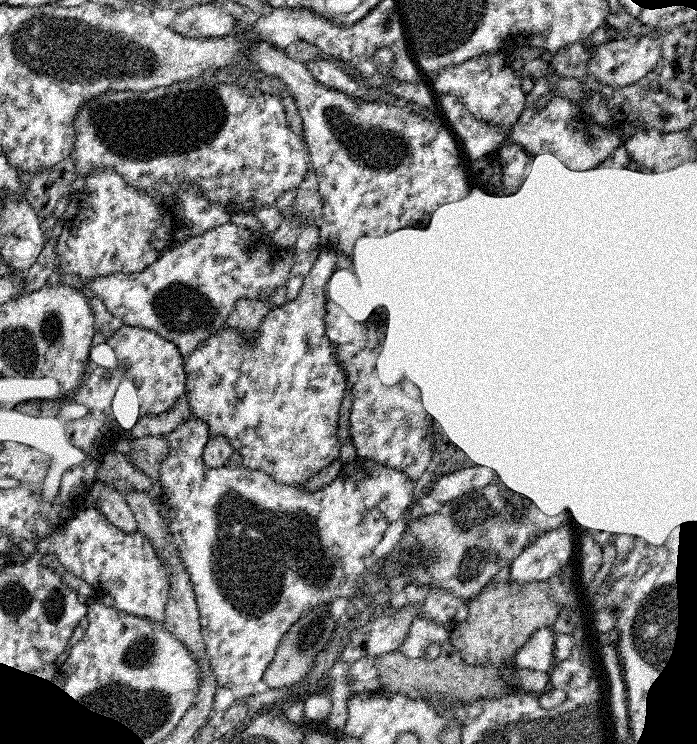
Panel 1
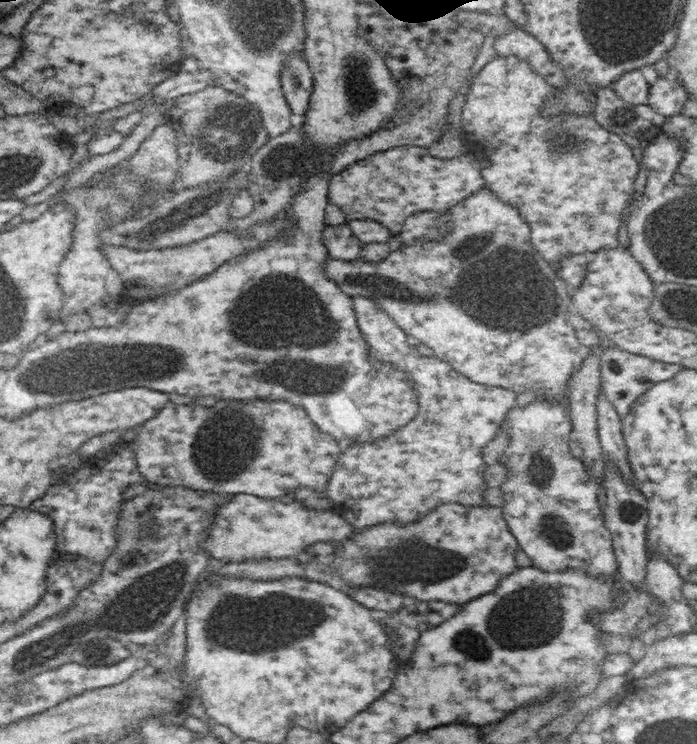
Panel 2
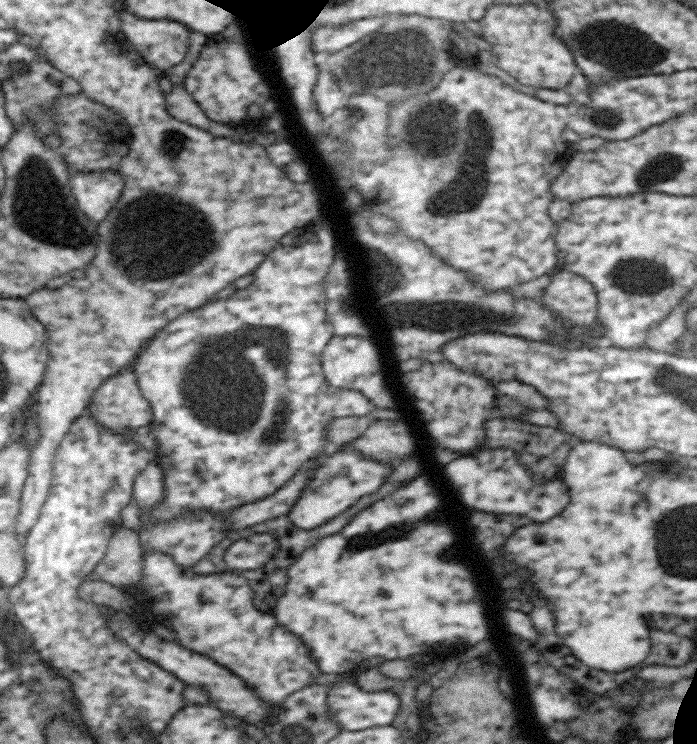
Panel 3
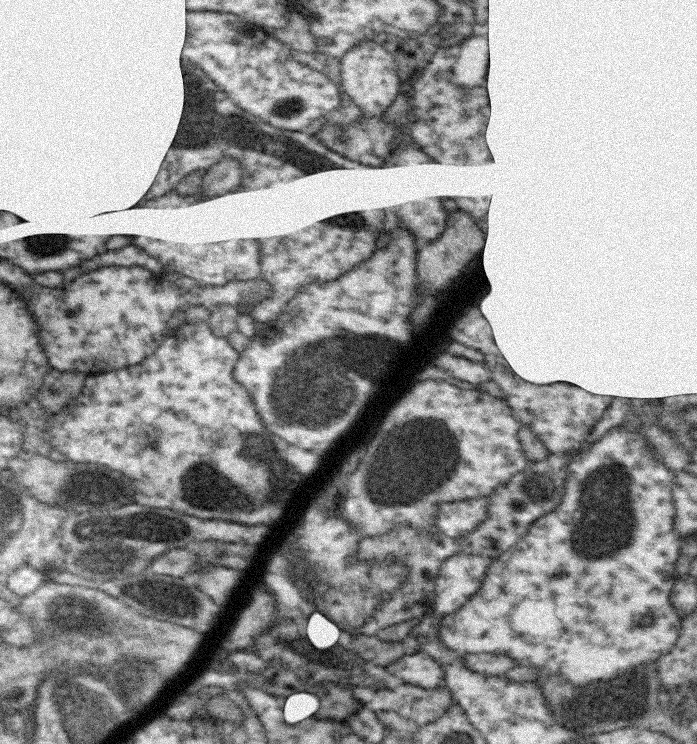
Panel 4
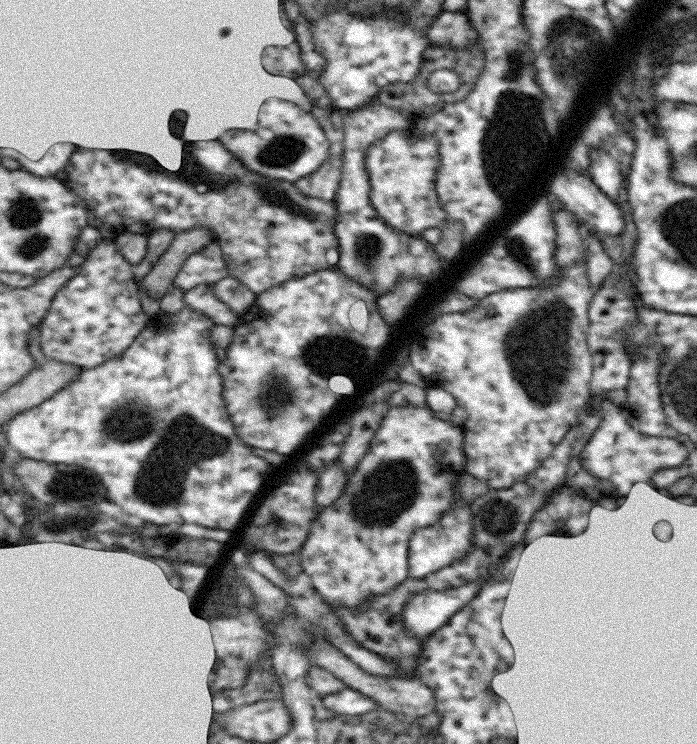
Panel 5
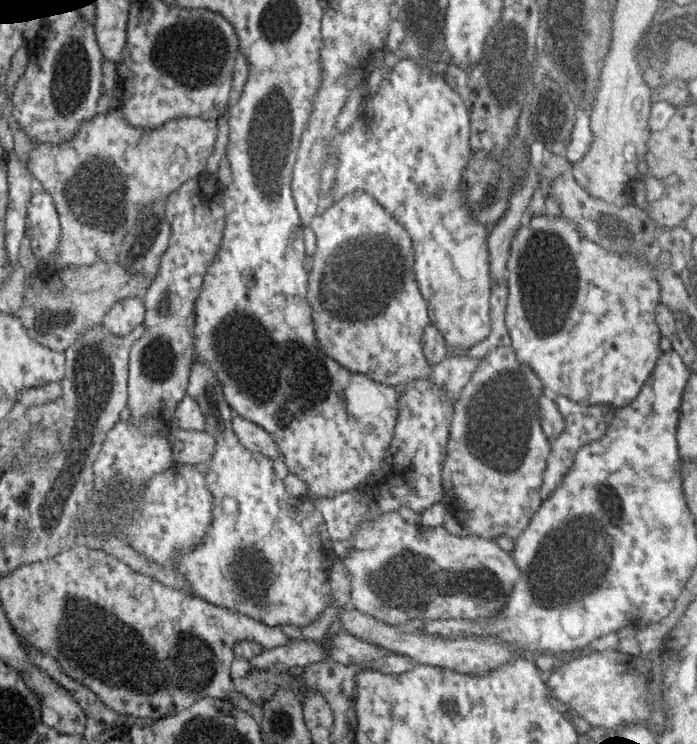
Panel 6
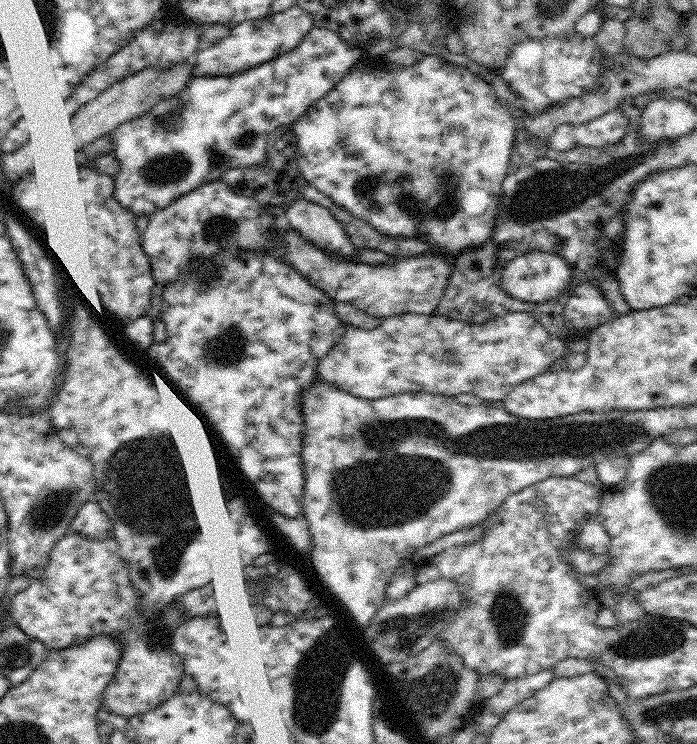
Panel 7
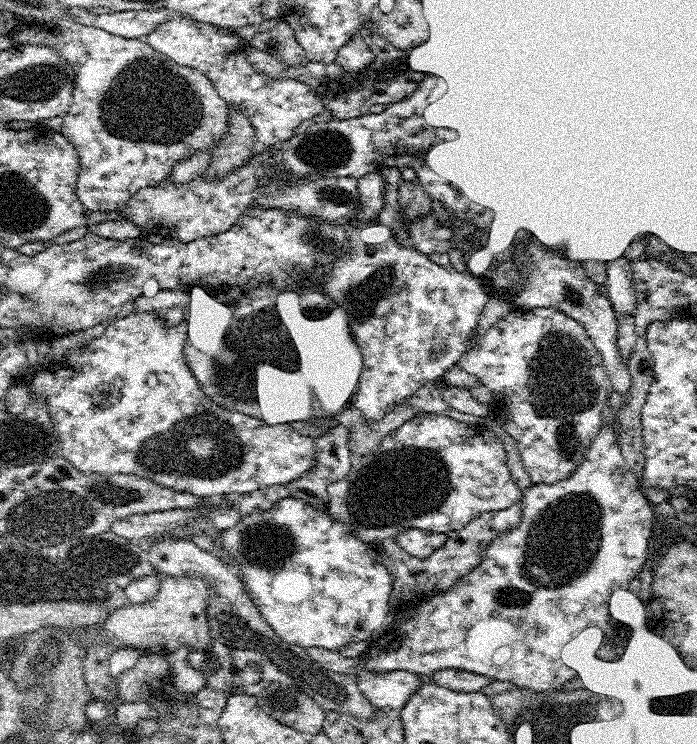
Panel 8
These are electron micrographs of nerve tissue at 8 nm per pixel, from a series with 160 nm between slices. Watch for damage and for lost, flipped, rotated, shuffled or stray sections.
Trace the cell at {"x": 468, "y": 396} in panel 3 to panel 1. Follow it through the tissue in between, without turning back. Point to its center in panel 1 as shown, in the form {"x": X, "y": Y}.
{"x": 278, "y": 398}

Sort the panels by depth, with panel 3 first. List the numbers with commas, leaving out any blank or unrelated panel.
3, 7, 2, 6, 8, 4, 5, 1

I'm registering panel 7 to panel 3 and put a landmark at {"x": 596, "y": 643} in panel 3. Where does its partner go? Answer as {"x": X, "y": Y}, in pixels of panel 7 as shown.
{"x": 651, "y": 116}

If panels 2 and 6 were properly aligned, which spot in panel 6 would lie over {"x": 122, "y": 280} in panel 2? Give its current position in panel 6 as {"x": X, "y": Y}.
{"x": 188, "y": 194}

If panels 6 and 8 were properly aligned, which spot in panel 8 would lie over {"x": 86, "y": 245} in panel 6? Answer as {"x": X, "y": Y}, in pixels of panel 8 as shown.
{"x": 205, "y": 87}

